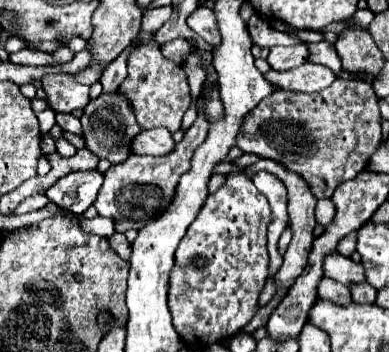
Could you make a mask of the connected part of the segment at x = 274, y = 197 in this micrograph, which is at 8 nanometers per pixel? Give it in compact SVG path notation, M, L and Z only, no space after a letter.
M260 171L252 177L254 185L258 187L260 193L266 195L266 199L270 201L270 207L272 207L272 213L274 213L274 221L272 225L268 227L268 253L270 253L270 273L268 277L274 277L276 271L280 269L282 265L282 257L276 249L278 245L278 237L280 233L286 229L286 219L288 219L288 197L286 197L286 189L284 189L284 183L280 183L278 177L266 173L266 171Z

